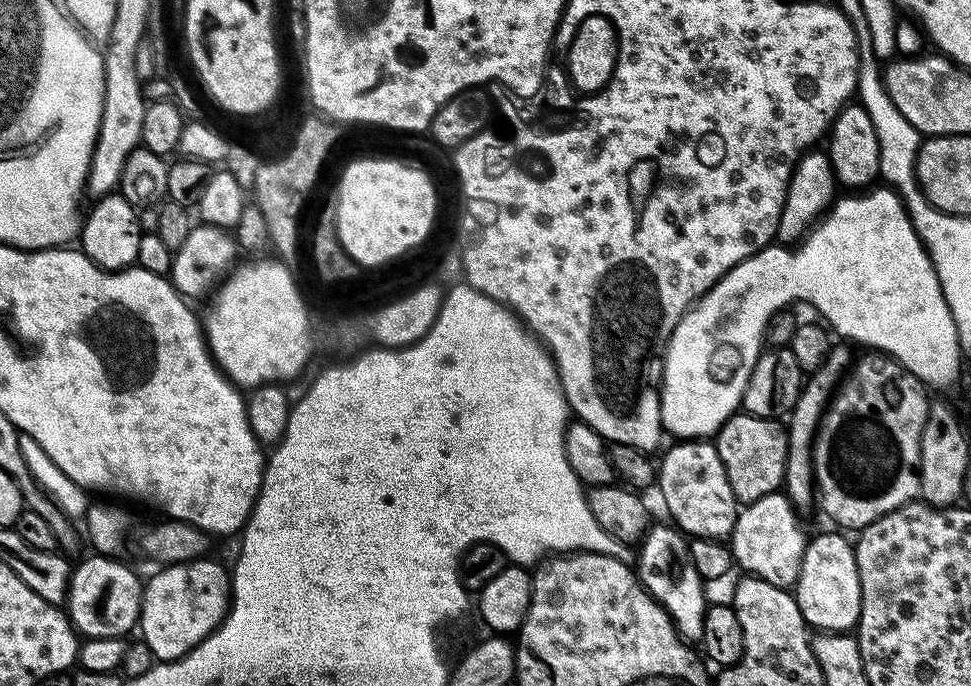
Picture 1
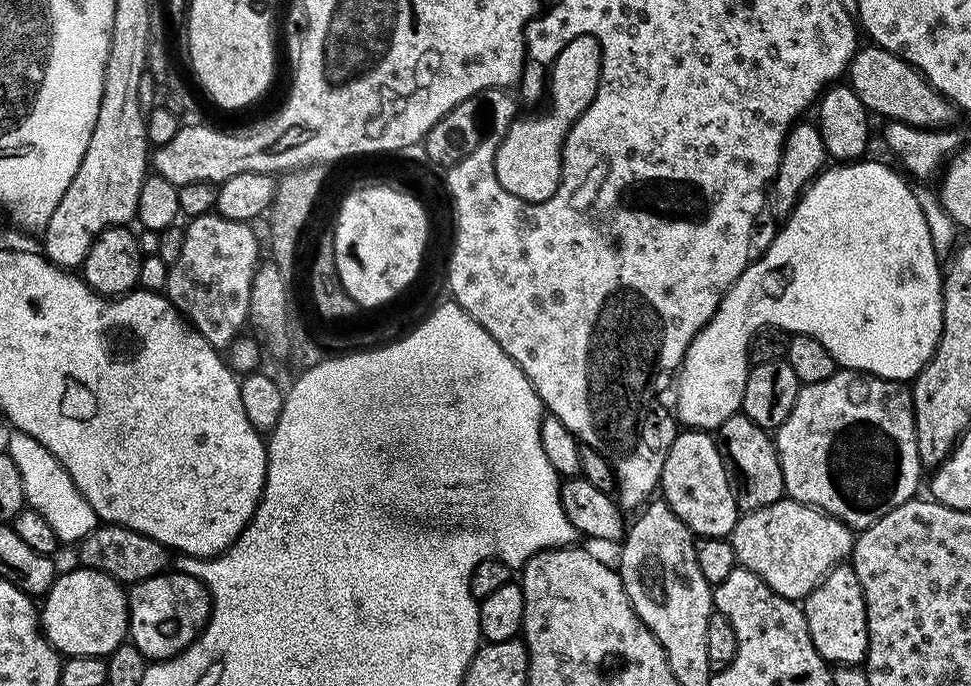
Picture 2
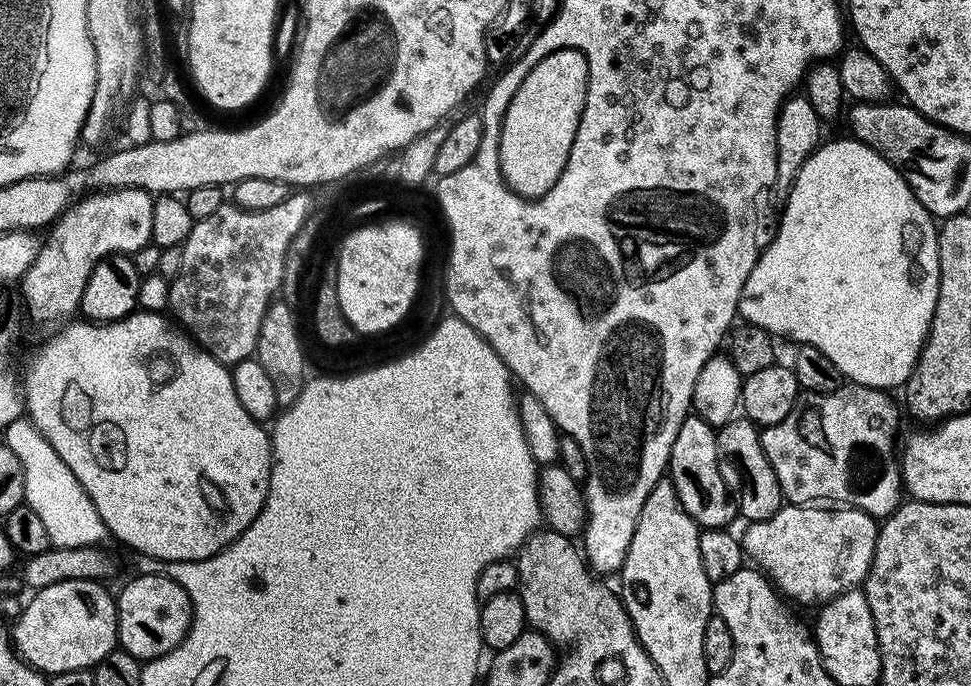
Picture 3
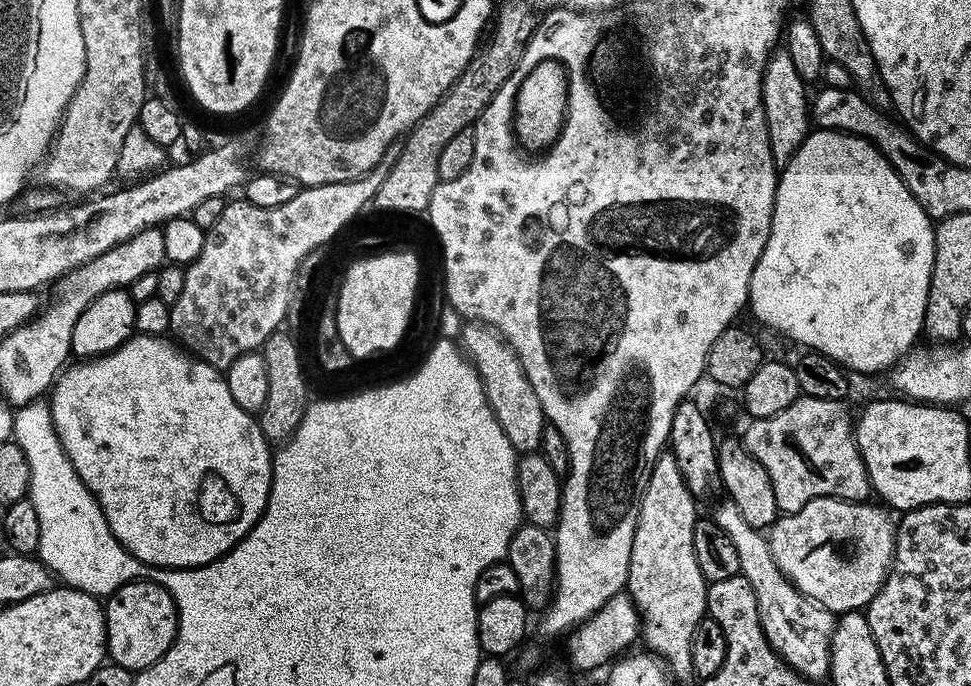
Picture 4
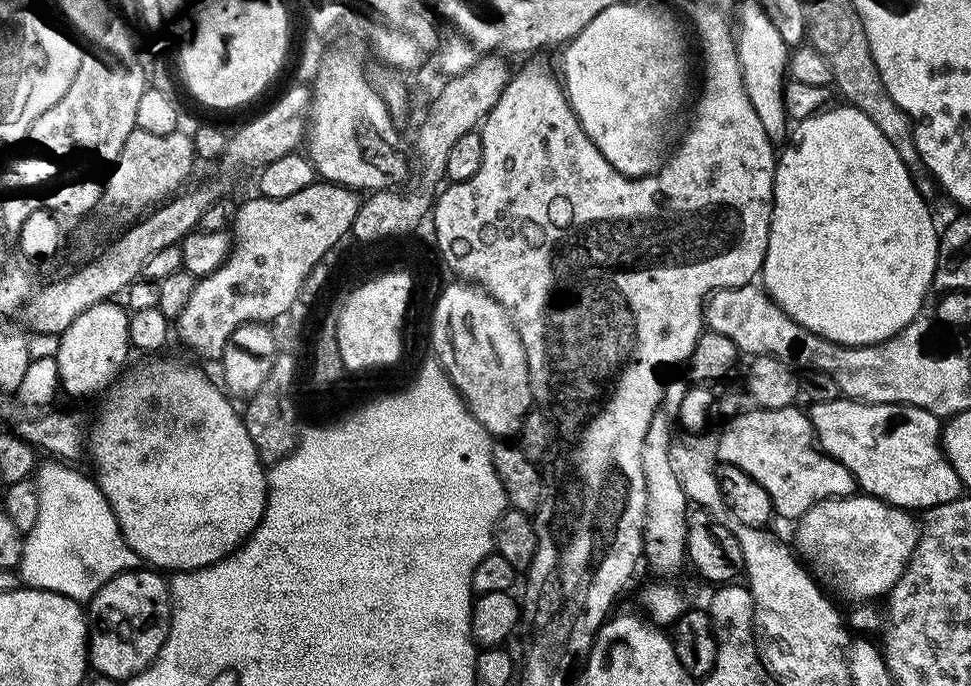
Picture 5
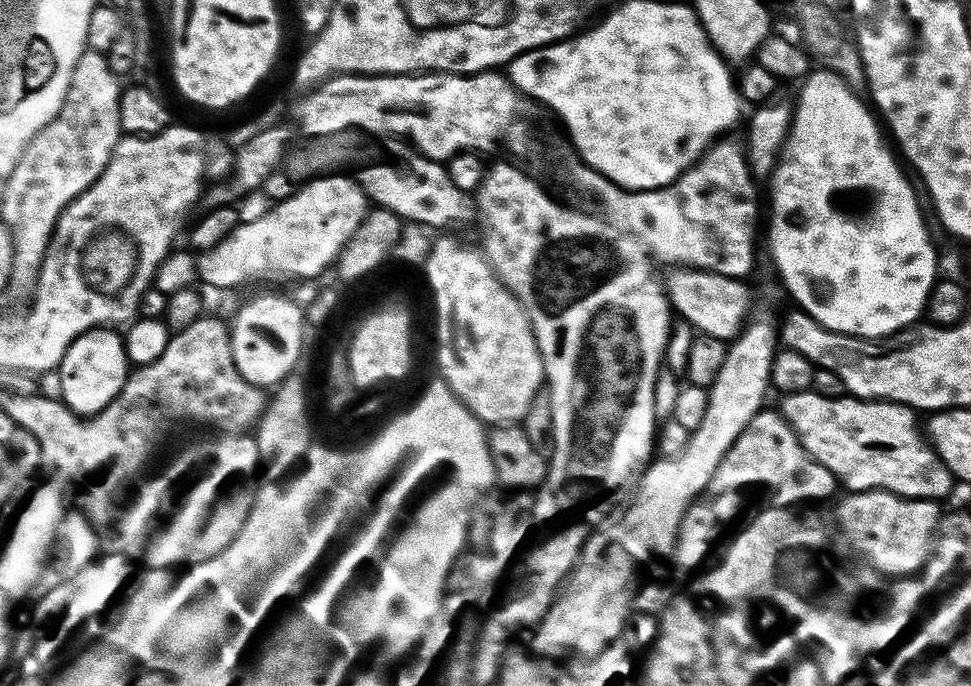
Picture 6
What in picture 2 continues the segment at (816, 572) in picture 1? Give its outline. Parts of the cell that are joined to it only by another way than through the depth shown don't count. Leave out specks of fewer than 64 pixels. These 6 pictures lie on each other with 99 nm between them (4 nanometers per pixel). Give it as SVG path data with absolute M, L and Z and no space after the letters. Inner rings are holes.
M836 565L802 602L807 629L821 657L836 666L863 663L869 646L864 591L851 565Z

